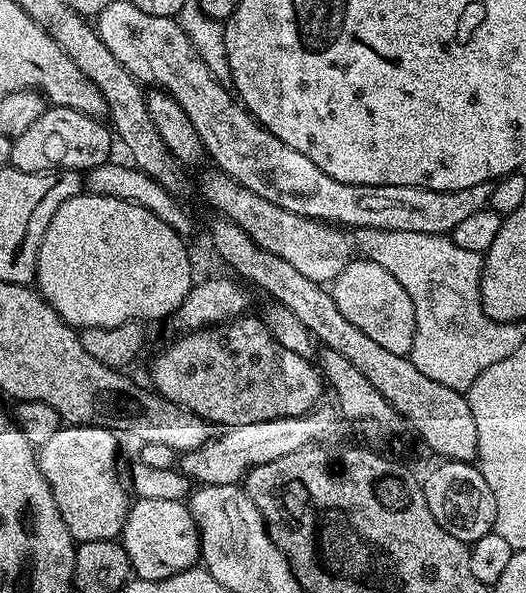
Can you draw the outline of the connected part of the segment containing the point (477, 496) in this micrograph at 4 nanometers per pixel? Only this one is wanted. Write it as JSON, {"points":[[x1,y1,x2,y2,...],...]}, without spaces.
{"points":[[443,460,422,481,425,502,429,502,437,526,441,530,449,530,453,538,462,544,472,545,477,538,485,538,485,534,495,531,497,522,497,498,493,498,493,490,489,490,489,482,480,474,474,463,465,460]]}

